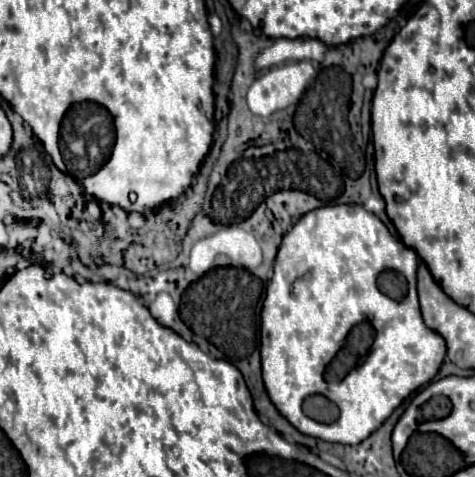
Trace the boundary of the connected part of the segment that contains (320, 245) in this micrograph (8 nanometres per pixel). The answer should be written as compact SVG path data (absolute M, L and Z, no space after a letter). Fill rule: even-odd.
M333 205L333 207L313 209L307 215L303 215L295 223L295 227L283 237L283 243L275 259L275 271L267 285L267 293L261 309L261 365L263 365L263 383L271 403L297 431L323 441L357 445L363 439L367 439L373 431L377 431L383 425L383 421L407 397L411 397L417 389L427 385L439 373L447 347L443 337L431 331L421 317L417 287L415 287L417 265L419 265L417 253L407 249L397 237L393 237L383 225L383 221L373 213L367 213L361 205ZM385 269L395 269L405 275L405 279L409 281L409 301L397 303L377 289L377 275ZM369 347L371 347L369 361L359 361L355 367L355 355L363 355L363 353L367 355ZM325 375L327 381L339 377L345 379L339 383L327 383ZM313 393L333 395L327 399L339 407L339 419L335 423L325 425L305 417L305 413L301 411L301 403L307 395Z

